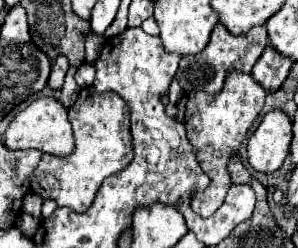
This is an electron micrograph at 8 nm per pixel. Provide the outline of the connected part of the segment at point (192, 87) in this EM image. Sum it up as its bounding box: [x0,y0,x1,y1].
[176,23,268,95]

